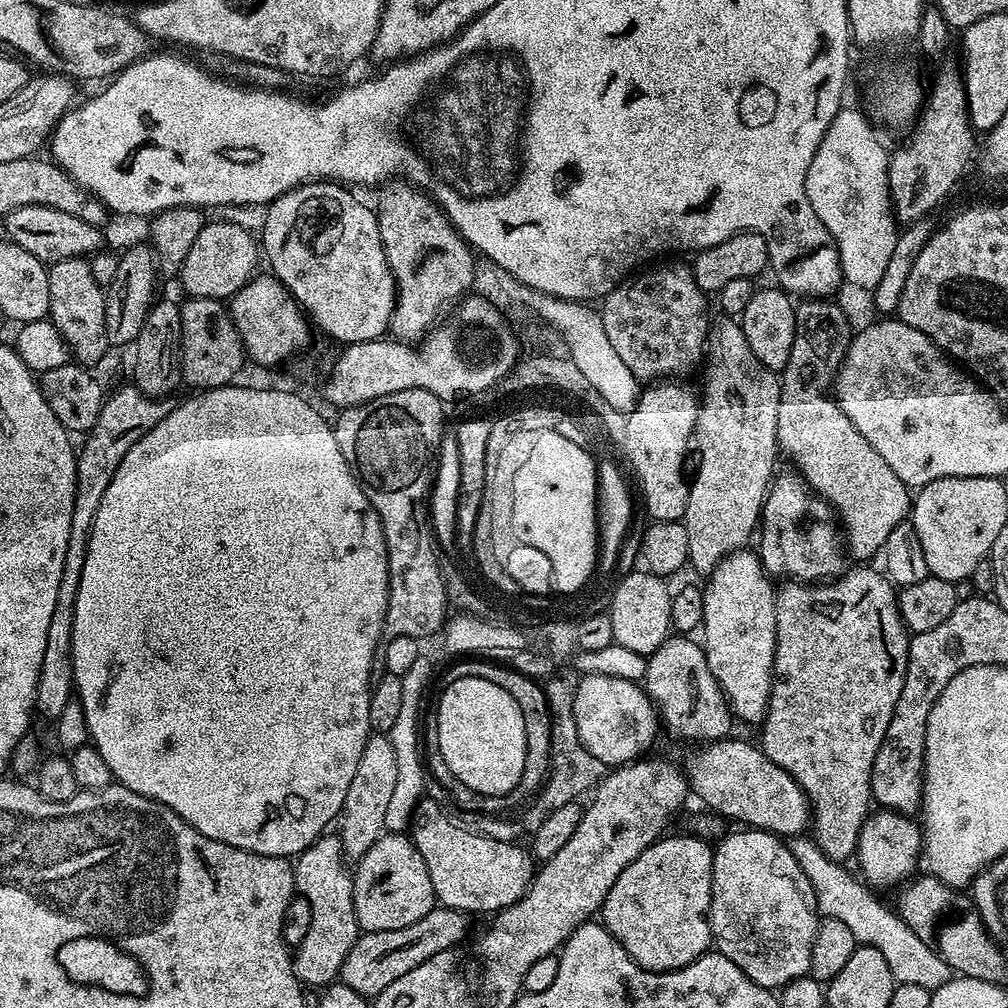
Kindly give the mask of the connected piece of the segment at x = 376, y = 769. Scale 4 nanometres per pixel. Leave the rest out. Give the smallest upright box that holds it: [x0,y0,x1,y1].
[338,734,397,858]

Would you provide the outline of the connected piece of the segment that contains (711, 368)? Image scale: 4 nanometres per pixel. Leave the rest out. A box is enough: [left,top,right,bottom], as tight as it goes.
[683,318,780,574]

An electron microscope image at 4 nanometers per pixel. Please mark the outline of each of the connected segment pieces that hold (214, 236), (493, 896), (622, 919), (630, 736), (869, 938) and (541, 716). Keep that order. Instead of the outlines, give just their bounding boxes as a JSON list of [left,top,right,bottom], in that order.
[[178,218,262,301],[410,798,534,914],[602,834,714,972],[573,676,658,766],[787,835,954,990],[446,658,551,800]]

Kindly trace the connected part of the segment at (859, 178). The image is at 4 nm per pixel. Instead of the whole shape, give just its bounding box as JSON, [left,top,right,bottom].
[806,106,898,290]

